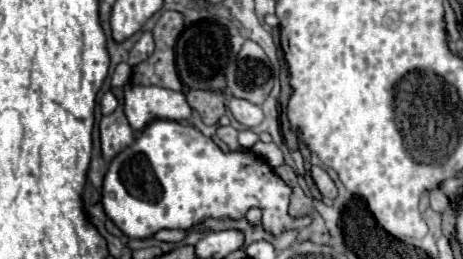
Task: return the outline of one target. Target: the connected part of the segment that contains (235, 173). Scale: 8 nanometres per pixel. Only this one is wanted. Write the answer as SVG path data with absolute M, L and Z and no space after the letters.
M152 121L140 137L108 163L108 173L102 187L102 203L106 215L122 229L130 239L154 237L162 229L190 229L204 219L242 219L248 209L258 207L262 211L262 227L272 235L282 235L290 229L304 229L312 223L310 215L292 219L288 215L292 187L282 181L270 163L250 149L222 151L210 137L202 135L196 127L178 121Z

